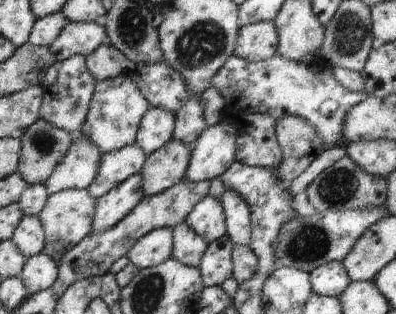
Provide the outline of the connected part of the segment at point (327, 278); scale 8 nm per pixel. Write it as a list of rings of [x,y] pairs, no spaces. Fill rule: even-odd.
[[[330,262],[310,272],[311,290],[324,297],[338,297],[349,286],[350,278],[343,263]]]

